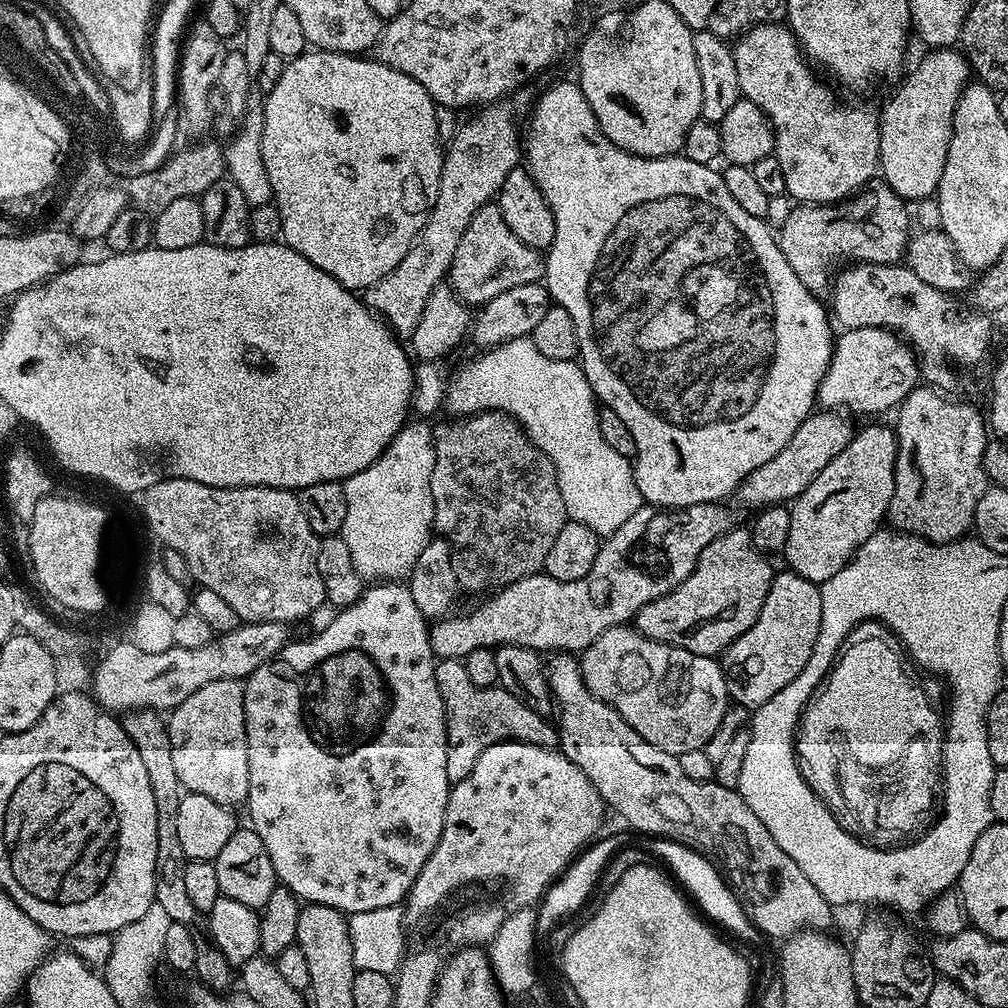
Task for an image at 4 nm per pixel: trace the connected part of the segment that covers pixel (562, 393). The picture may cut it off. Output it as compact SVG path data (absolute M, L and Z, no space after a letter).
M527 336L507 340L497 348L487 349L473 364L466 365L453 380L451 377L447 381L444 404L456 418L474 416L478 412L505 412L512 417L532 439L534 446L550 458L558 478L558 490L562 490L568 520L590 526L597 536L607 538L622 526L622 522L626 522L626 518L630 518L630 514L641 508L633 461L618 454L618 450L613 450L606 438L602 438L598 404L584 369L576 360L546 358L546 354L538 354L538 346L534 346Z

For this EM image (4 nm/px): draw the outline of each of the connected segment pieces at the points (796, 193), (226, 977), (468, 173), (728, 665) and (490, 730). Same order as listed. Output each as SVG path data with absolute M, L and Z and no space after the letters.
M783 23L749 28L735 41L732 53L741 97L754 102L772 124L772 133L776 135L774 155L782 166L785 193L793 201L839 204L861 191L877 175L879 111L864 104L839 104L835 94L816 80L817 73L806 63L791 28Z
M137 710L125 715L122 723L130 742L134 742L134 750L138 750L142 763L146 765L150 790L154 790L154 810L158 814L158 854L154 858L156 902L166 910L173 924L181 924L190 930L194 946L198 946L194 976L204 983L201 985L217 994L227 993L231 989L228 987L234 984L234 966L212 941L212 931L208 929L205 913L197 910L186 891L186 866L189 859L178 839L178 802L182 795L182 785L178 773L174 771L174 750L170 746L165 717L156 710Z
M496 102L481 107L469 124L461 123L457 127L449 139L453 140L446 144L442 178L426 226L422 226L410 250L406 250L406 258L402 258L386 278L363 293L364 303L386 321L397 337L411 337L418 318L422 318L422 310L426 310L430 294L448 275L448 267L454 262L454 250L458 250L458 242L462 242L470 218L478 214L482 205L497 199L506 174L521 163L522 128L516 125L516 116L506 105Z
M791 570L783 571L777 571L772 577L770 594L766 594L766 602L762 602L762 614L758 614L758 622L754 622L754 626L750 626L750 630L746 630L746 634L738 637L719 657L726 678L729 701L747 710L755 710L762 706L762 702L774 698L778 690L783 690L793 678L798 678L802 666L810 662L814 642L818 642L818 626L822 626L820 585L802 578Z
M459 660L436 661L436 681L438 694L442 694L444 717L446 718L446 778L449 785L456 784L470 770L474 770L474 762L486 750L503 740L520 740L524 744L533 744L542 748L555 749L560 742L557 725L548 721L541 713L530 710L514 694L502 687L479 688L470 682L470 674L466 674L463 663Z

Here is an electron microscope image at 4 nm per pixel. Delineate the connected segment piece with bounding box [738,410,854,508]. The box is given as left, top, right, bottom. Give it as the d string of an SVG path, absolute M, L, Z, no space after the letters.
M816 410L805 418L798 430L794 430L794 438L790 438L790 442L770 458L770 462L762 462L758 470L743 480L738 489L741 502L753 508L780 506L800 496L802 490L806 490L806 486L810 486L810 482L814 482L814 478L818 478L818 474L822 474L822 470L826 470L826 466L830 466L830 462L838 458L852 440L854 427L847 420L847 415L840 414L836 410Z

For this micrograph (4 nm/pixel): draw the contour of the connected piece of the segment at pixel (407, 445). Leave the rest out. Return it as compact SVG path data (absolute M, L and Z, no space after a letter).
M428 422L412 423L405 423L388 449L373 464L366 466L366 470L343 481L348 509L342 535L358 574L368 582L400 582L411 576L418 554L427 546L434 528L434 498L430 494L430 474L434 474L436 457L434 428Z

